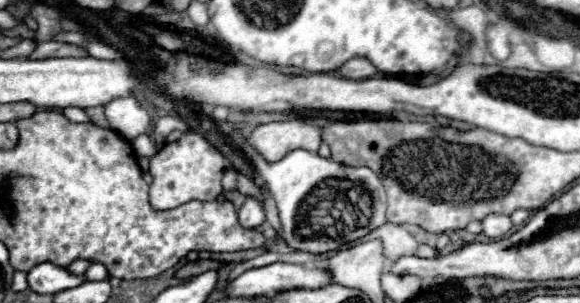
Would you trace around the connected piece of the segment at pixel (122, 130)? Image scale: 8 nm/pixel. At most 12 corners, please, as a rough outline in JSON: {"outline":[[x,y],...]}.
{"outline":[[138,97],[106,105],[110,129],[132,141],[146,133],[150,117]]}

